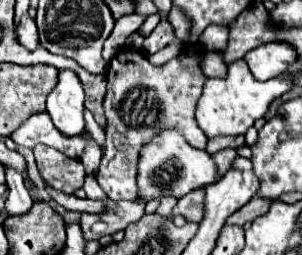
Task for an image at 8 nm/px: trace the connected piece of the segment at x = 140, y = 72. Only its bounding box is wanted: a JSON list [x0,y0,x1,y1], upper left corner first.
[97,44,207,202]

